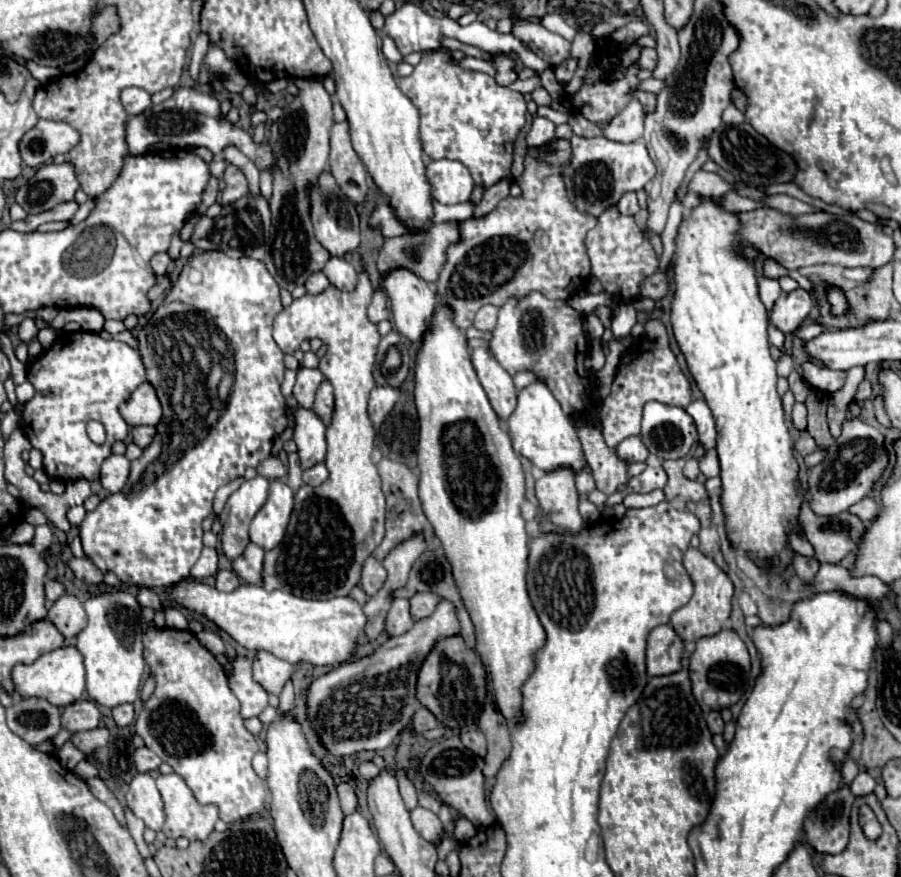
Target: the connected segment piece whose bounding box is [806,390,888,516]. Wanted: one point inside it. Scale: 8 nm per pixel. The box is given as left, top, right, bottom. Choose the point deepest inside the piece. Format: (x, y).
(854, 462)

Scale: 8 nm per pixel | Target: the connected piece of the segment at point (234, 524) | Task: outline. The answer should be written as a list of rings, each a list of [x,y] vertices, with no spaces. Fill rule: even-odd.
[[[260,474],[252,480],[246,480],[236,492],[230,494],[224,510],[218,516],[222,522],[222,552],[230,562],[236,560],[248,546],[248,526],[258,510],[266,504],[268,494],[270,480]]]

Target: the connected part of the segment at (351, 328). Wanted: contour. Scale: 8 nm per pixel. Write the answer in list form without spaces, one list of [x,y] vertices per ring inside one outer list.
[[[360,274],[358,276],[358,286],[354,292],[342,292],[342,290],[336,290],[336,286],[330,286],[328,290],[324,290],[324,294],[318,294],[318,296],[302,296],[298,300],[294,300],[288,308],[284,308],[276,320],[274,320],[274,340],[278,344],[278,348],[284,352],[284,354],[294,354],[298,348],[300,348],[300,342],[302,340],[308,340],[308,338],[320,338],[326,346],[328,346],[328,352],[324,354],[322,358],[322,374],[328,378],[328,382],[334,386],[334,398],[336,398],[336,404],[334,404],[334,416],[332,416],[332,422],[328,426],[328,432],[326,432],[326,442],[328,442],[328,452],[326,452],[326,468],[330,472],[328,480],[324,484],[320,484],[318,488],[312,488],[308,484],[302,484],[300,490],[296,492],[296,504],[294,504],[294,512],[292,512],[292,518],[290,518],[290,524],[288,524],[288,530],[286,530],[286,536],[284,536],[284,542],[280,542],[280,546],[276,546],[276,550],[268,550],[266,552],[266,558],[264,558],[264,588],[266,590],[284,590],[284,592],[290,592],[290,594],[296,594],[300,596],[302,592],[302,598],[308,598],[308,600],[330,600],[330,598],[336,598],[336,596],[348,596],[350,590],[360,582],[360,570],[362,570],[362,564],[364,560],[378,548],[378,544],[382,542],[384,538],[384,518],[386,518],[386,500],[384,500],[384,494],[382,494],[382,488],[380,488],[380,476],[378,476],[378,470],[376,466],[372,464],[372,450],[374,450],[374,428],[372,428],[372,422],[368,418],[368,396],[372,392],[372,388],[376,386],[374,380],[372,380],[372,364],[374,364],[374,358],[376,358],[376,348],[378,348],[378,342],[380,342],[380,334],[378,334],[378,328],[376,324],[368,322],[368,316],[366,316],[366,308],[370,304],[370,298],[372,298],[372,286],[370,286],[370,280],[366,274]]]

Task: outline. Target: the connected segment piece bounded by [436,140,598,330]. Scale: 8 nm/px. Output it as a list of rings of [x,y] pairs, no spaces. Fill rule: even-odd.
[[[554,140],[542,148],[530,148],[524,158],[524,174],[520,176],[520,188],[522,194],[518,198],[508,196],[498,202],[498,206],[480,218],[468,218],[460,222],[460,240],[452,242],[446,248],[446,264],[440,272],[436,294],[442,302],[452,306],[454,310],[454,322],[466,330],[474,322],[474,314],[484,304],[502,306],[508,298],[526,298],[532,292],[542,292],[550,300],[566,300],[574,294],[578,294],[590,278],[590,260],[586,254],[584,238],[590,228],[596,226],[596,218],[592,214],[580,212],[576,204],[568,198],[562,168],[572,162],[572,146],[570,140]],[[470,266],[472,270],[482,270],[490,280],[486,282],[486,296],[478,296],[476,284],[470,284],[464,280],[464,268]]]

